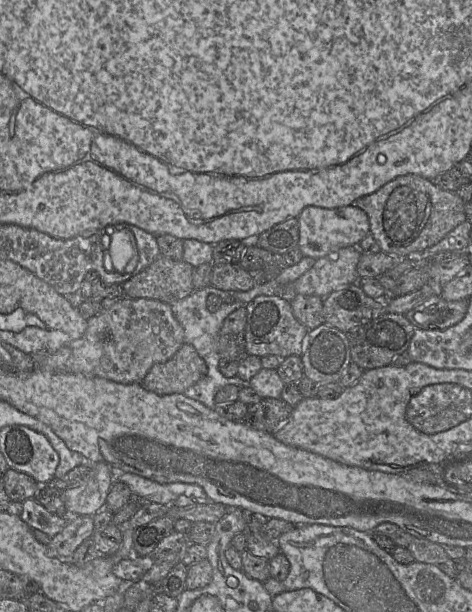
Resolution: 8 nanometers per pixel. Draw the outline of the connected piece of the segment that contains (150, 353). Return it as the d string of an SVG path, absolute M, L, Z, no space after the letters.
M120 298L106 311L88 318L84 335L59 350L34 355L37 368L96 376L122 384L141 383L151 367L174 356L184 343L184 330L171 305L147 298Z

